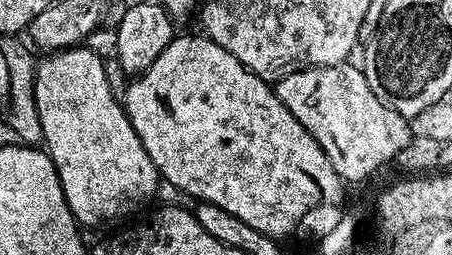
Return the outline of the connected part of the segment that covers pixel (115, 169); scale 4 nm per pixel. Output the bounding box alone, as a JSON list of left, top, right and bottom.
[35,48,161,228]

